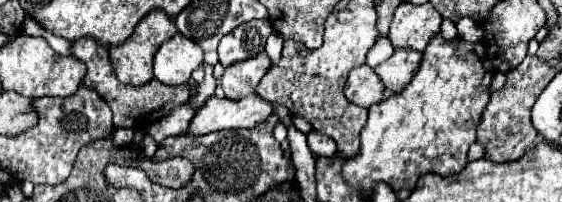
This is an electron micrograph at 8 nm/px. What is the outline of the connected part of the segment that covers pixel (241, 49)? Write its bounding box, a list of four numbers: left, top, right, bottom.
[218,21,272,67]

